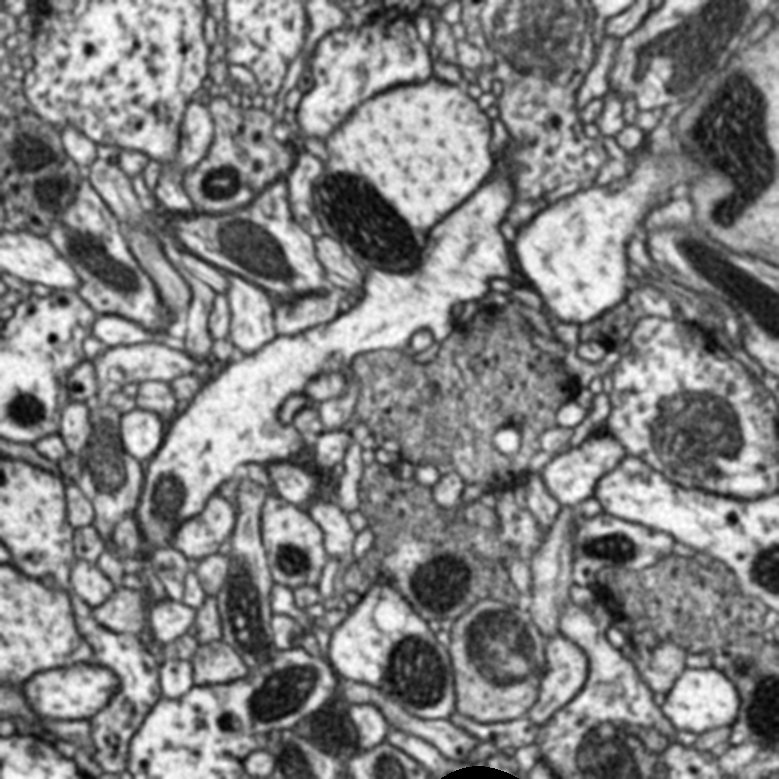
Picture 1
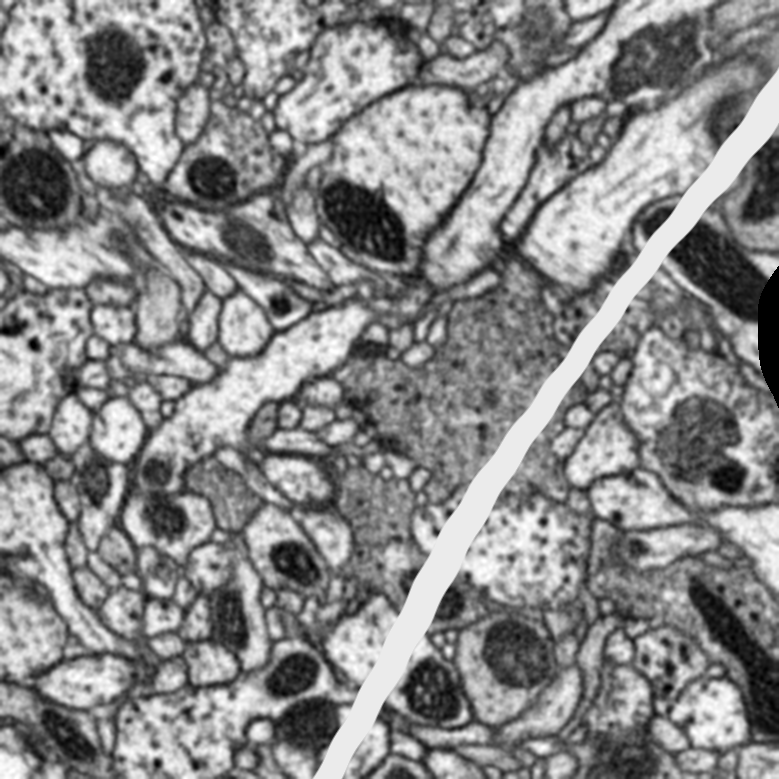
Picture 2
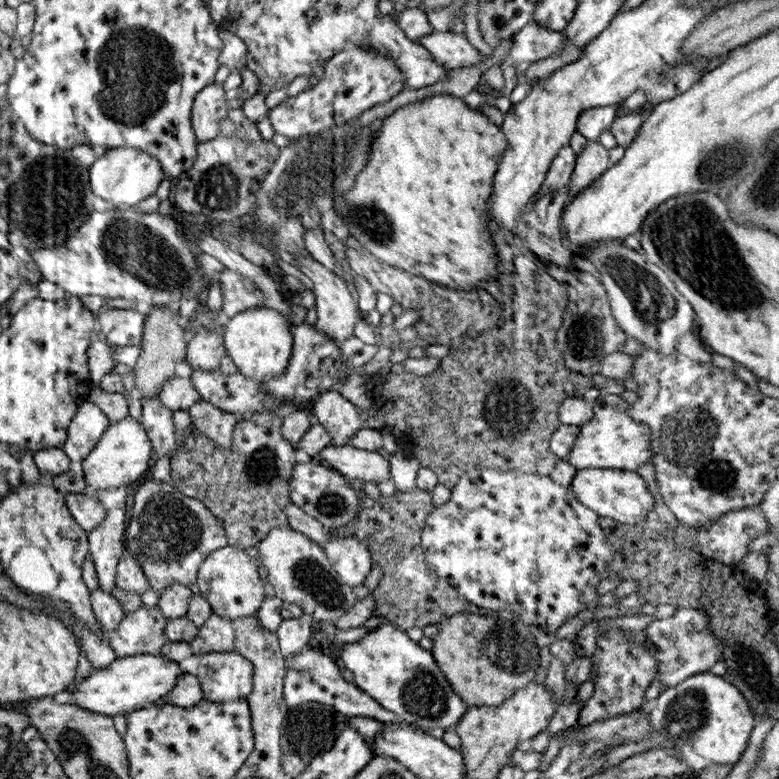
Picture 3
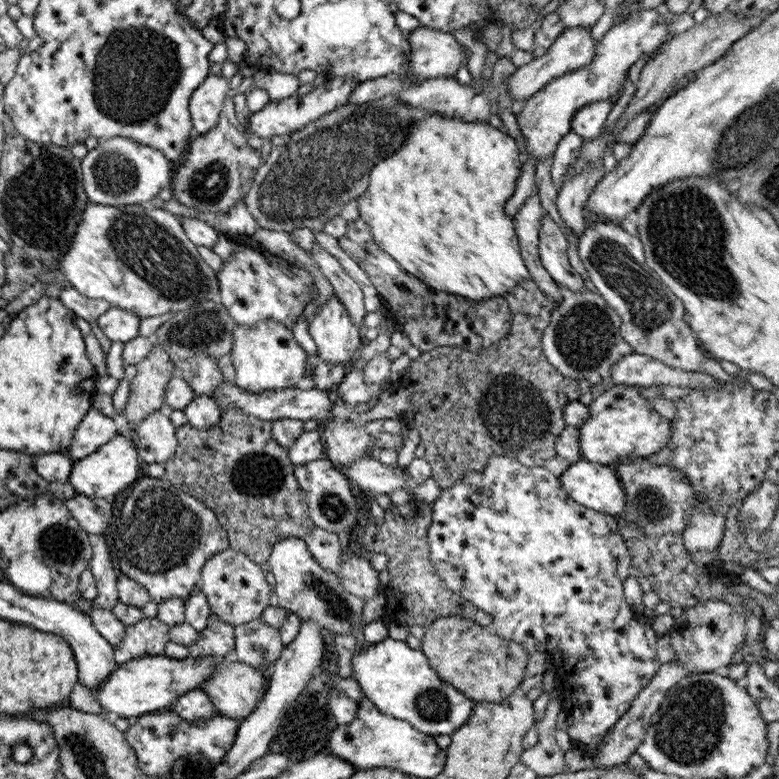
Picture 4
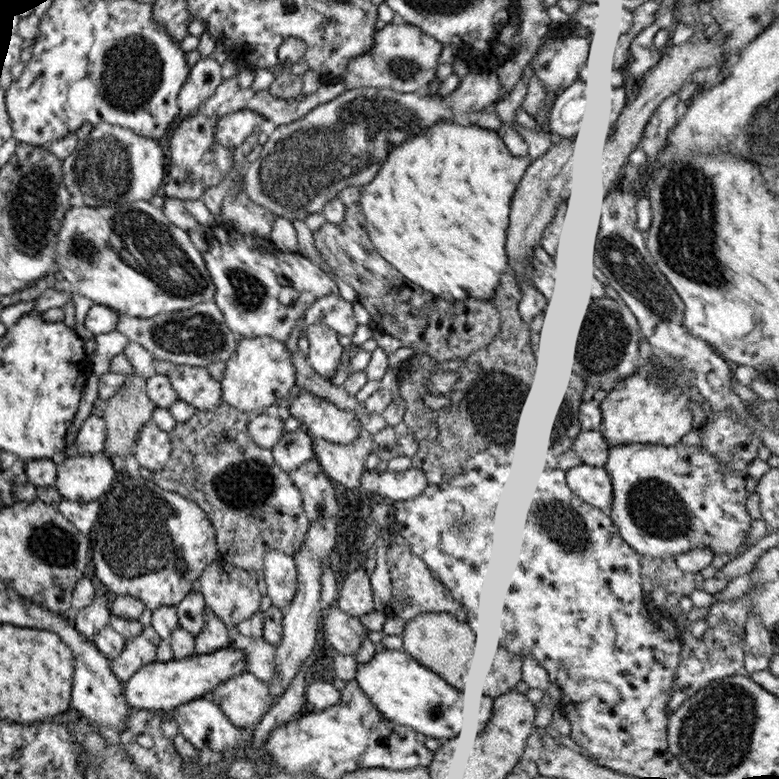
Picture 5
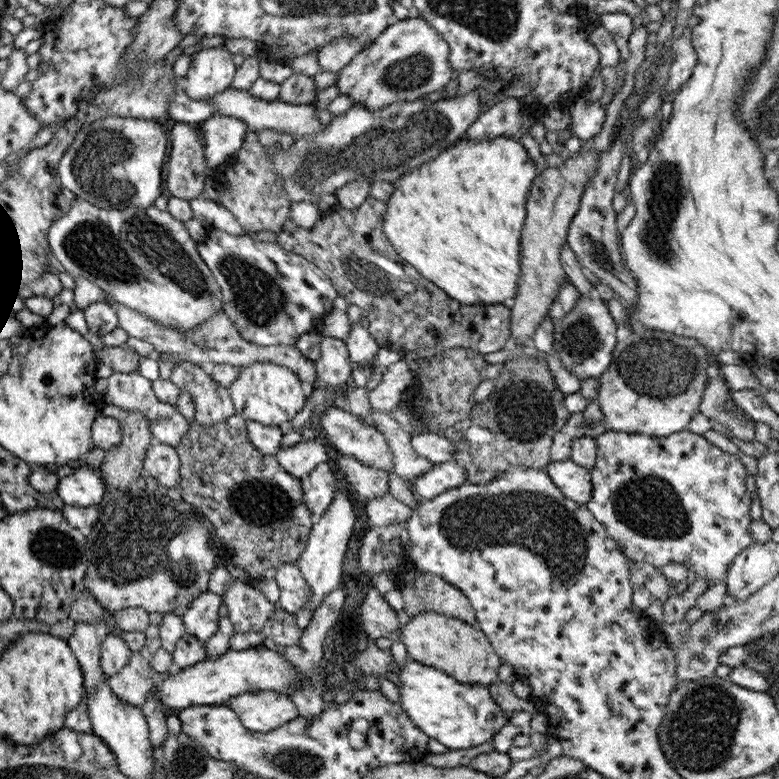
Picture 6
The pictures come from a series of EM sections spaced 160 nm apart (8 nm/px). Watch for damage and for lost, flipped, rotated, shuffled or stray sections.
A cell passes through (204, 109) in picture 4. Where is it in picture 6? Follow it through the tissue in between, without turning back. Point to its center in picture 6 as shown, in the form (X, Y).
(211, 71)

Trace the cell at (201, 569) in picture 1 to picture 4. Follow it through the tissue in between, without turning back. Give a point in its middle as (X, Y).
(236, 590)

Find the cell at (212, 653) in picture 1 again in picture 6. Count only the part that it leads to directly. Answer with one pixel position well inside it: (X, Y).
(259, 711)

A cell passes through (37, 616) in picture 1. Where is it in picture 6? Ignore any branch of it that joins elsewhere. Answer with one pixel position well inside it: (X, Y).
(24, 696)

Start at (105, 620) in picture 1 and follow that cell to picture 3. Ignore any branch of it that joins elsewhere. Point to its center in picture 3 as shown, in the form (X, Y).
(143, 632)

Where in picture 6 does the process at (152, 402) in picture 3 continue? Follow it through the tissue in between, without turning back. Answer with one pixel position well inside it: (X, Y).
(161, 462)

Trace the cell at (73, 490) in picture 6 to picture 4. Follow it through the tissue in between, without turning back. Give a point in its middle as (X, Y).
(105, 473)

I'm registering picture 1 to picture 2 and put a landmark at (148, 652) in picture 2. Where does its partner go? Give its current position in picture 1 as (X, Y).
(159, 659)

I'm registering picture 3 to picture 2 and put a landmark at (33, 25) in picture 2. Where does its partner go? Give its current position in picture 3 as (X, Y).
(54, 39)

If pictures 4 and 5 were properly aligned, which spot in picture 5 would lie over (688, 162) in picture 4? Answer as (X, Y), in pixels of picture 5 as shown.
(701, 164)

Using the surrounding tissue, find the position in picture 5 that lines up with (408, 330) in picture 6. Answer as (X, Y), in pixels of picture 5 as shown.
(395, 328)

